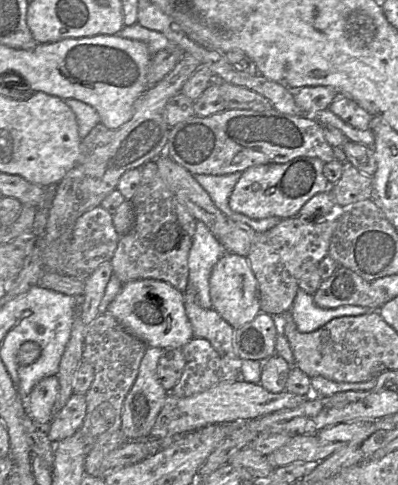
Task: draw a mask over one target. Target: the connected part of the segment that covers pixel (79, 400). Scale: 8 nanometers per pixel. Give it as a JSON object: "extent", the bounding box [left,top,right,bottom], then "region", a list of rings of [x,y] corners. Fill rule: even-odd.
{"extent":[47,393,86,443],"region":[[[73,393],[47,427],[49,439],[58,443],[80,430],[86,416],[86,395]]]}

